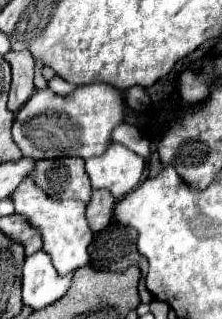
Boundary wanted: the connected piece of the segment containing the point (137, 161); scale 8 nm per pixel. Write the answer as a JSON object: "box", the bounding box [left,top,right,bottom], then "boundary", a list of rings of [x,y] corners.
{"box":[86,144,144,200],"boundary":[[[110,144],[100,156],[86,160],[86,172],[92,180],[92,188],[106,188],[116,200],[132,192],[144,172],[144,160],[122,144]]]}

